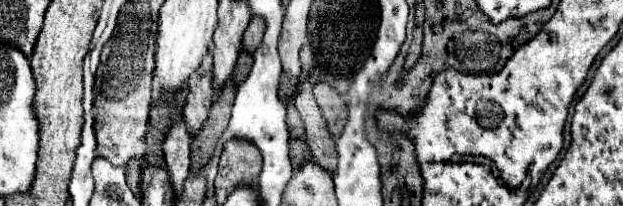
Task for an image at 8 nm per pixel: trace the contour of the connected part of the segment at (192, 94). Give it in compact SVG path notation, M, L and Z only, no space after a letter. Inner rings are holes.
M212 74L202 76L194 88L190 88L186 104L184 104L184 124L190 132L190 136L198 136L198 132L202 130L206 118L208 118L208 110L212 106L214 100L214 92L212 92Z

